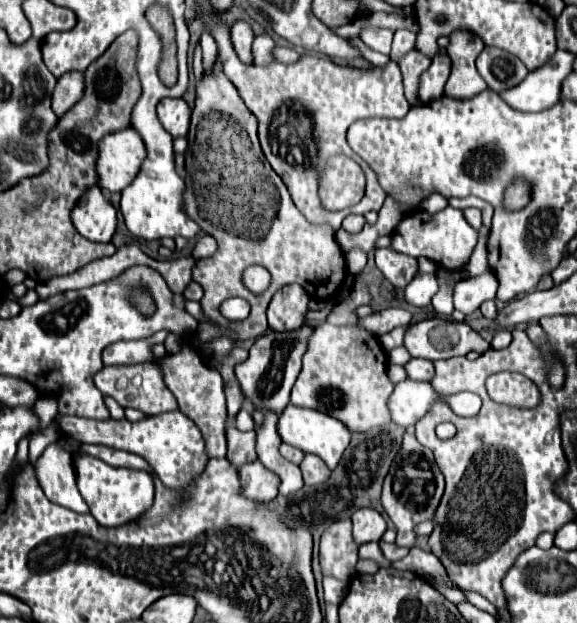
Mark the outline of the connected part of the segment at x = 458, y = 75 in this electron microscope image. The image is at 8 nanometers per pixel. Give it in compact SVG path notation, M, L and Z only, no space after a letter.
M457 30L449 38L451 44L447 46L447 56L451 58L453 68L445 84L445 96L471 98L487 88L485 80L475 70L475 58L481 54L485 44L479 36L465 30Z

